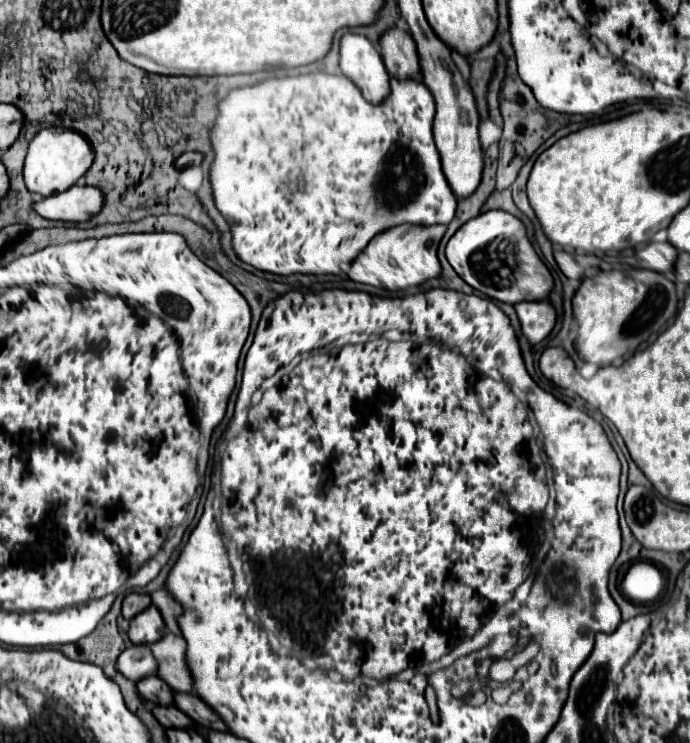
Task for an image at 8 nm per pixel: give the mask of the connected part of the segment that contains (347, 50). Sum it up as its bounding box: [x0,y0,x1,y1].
[341,34,391,104]

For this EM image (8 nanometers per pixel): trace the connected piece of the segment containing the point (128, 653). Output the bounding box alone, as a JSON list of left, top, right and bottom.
[115,644,155,682]

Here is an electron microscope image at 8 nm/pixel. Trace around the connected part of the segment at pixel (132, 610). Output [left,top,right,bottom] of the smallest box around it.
[123,592,151,620]

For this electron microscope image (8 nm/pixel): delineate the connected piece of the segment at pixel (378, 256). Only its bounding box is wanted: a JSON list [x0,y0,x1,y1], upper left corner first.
[347,224,447,290]

